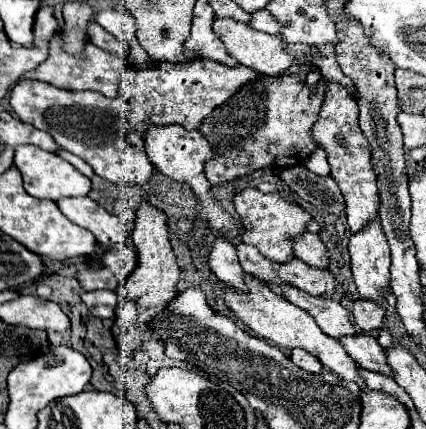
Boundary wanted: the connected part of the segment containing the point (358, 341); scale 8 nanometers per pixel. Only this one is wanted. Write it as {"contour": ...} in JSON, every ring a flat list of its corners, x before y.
{"contour":[[356,334,356,336,340,338,340,342,342,342,344,350,350,354,350,358,354,362,358,362,362,368,392,376,392,368,386,362,386,352,374,336]]}

